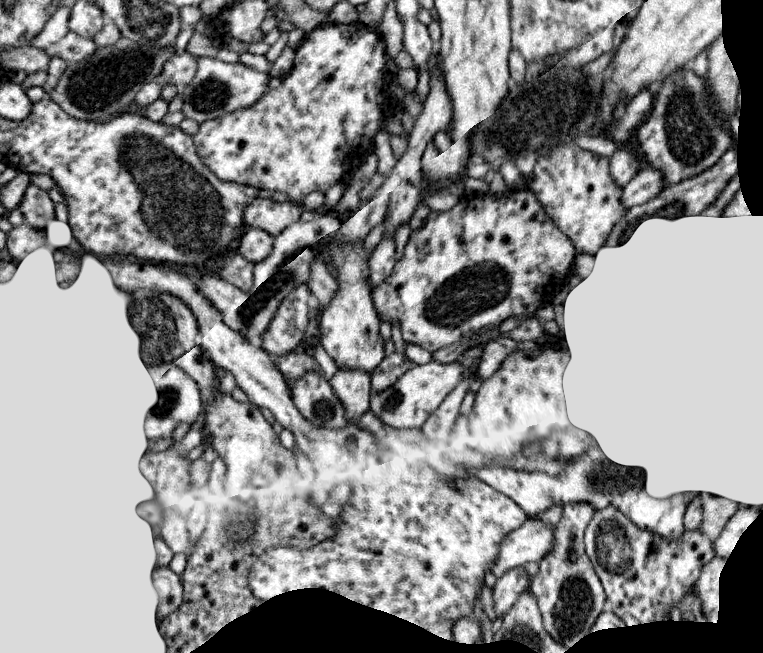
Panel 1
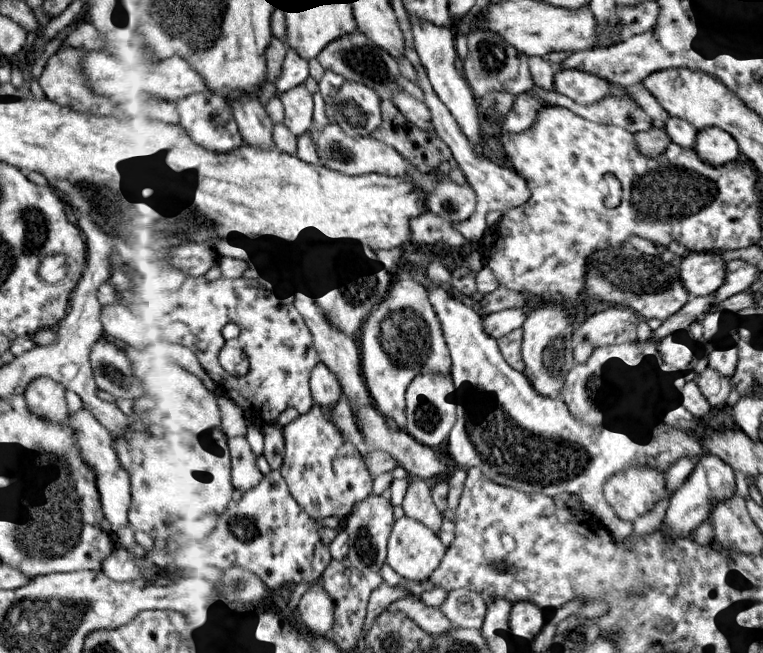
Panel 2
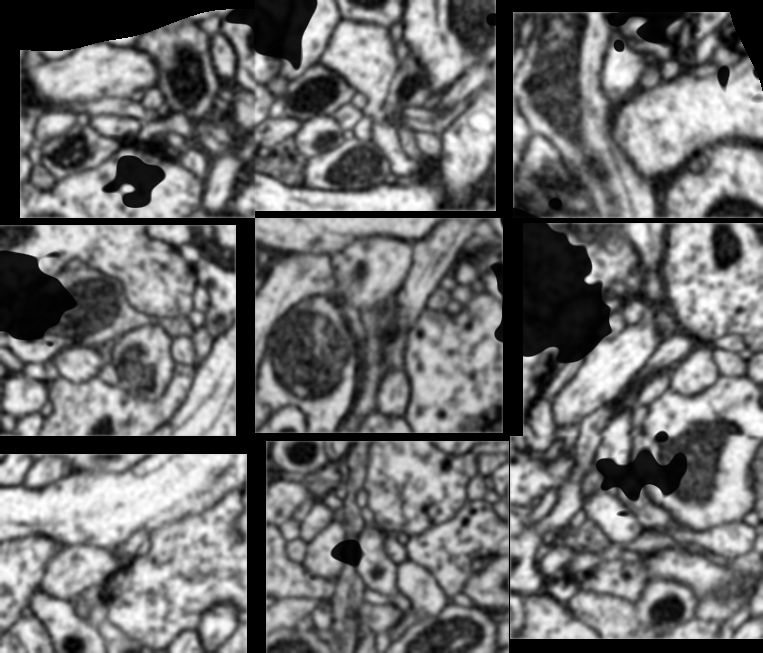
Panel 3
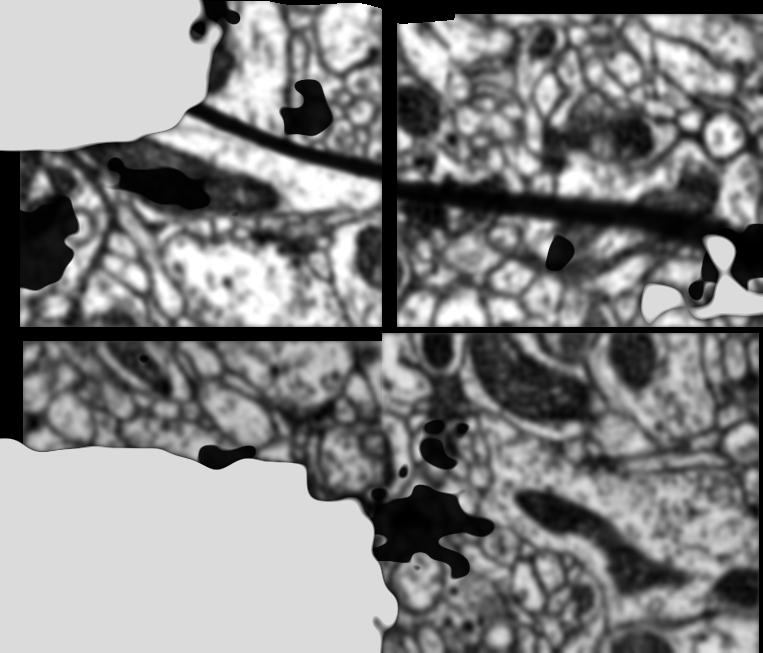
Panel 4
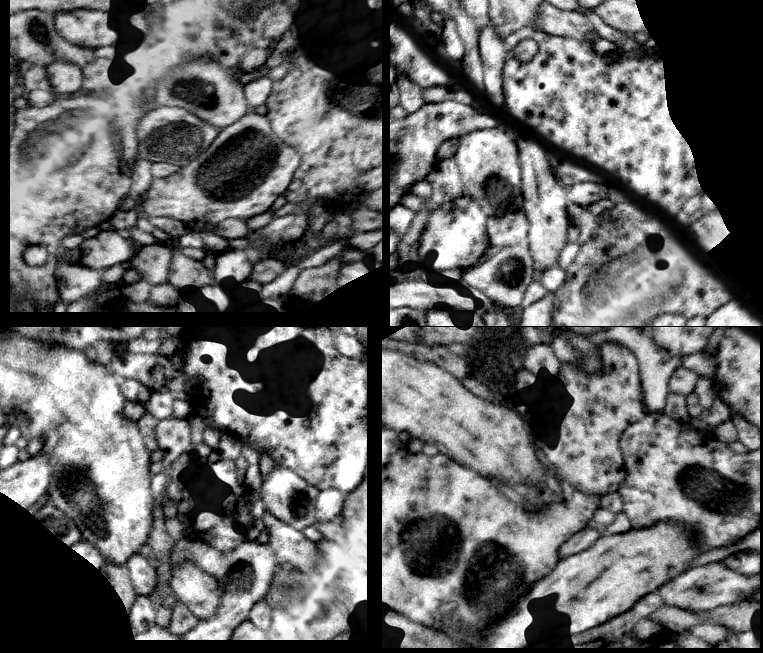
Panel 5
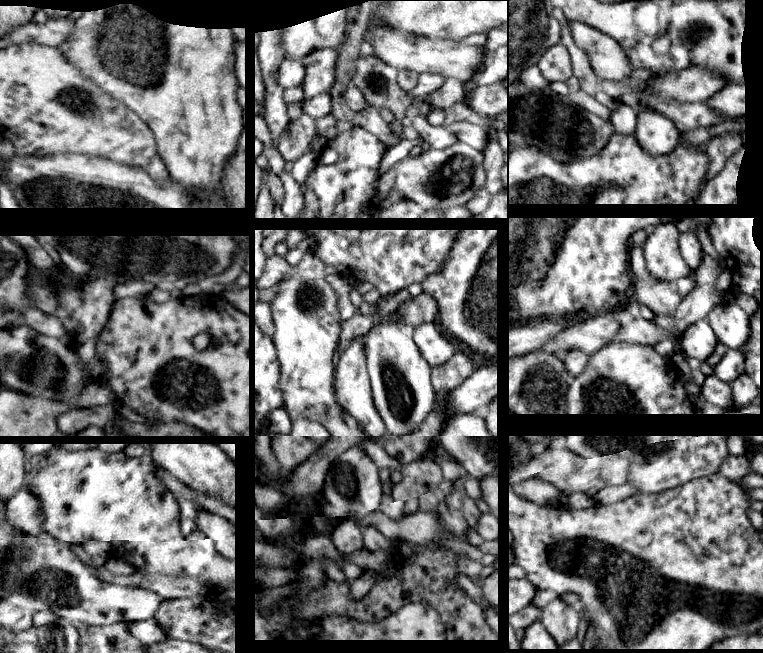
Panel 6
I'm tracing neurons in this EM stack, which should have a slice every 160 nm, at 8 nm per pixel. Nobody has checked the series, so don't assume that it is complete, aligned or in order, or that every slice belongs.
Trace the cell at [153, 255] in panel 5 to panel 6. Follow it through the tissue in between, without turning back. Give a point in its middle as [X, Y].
[662, 297]

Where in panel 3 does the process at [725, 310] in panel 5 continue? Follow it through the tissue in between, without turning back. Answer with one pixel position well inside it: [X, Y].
[219, 622]

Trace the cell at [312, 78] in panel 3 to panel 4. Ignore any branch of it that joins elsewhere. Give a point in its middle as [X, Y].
[403, 99]

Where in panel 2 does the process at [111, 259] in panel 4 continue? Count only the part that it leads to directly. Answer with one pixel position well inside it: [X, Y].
[120, 322]

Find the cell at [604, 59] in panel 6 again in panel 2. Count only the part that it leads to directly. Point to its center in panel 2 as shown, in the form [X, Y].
[692, 96]

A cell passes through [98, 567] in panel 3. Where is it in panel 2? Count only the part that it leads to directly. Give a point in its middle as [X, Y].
[630, 492]

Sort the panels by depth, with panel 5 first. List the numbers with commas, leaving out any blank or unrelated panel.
5, 1, 6, 4, 2, 3

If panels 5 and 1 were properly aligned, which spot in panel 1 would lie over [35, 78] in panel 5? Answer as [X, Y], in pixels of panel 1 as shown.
[278, 229]

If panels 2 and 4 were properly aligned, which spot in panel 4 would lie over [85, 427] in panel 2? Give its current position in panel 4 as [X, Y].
[112, 427]

